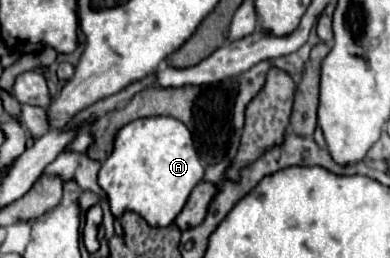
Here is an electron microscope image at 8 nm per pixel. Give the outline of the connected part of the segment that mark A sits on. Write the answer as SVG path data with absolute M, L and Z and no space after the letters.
M149 116L125 124L115 138L111 156L99 170L99 186L109 198L113 216L131 210L151 226L169 226L185 206L195 184L203 180L203 166L193 148L191 132L171 116Z

